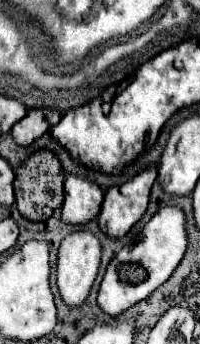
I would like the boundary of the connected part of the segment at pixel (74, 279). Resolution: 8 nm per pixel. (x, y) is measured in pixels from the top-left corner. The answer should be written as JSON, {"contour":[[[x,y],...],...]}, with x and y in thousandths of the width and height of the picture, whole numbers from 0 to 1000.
{"contour":[[[435,674],[345,680],[285,733],[285,837],[355,895],[405,890],[475,820],[505,762],[505,709]]]}

